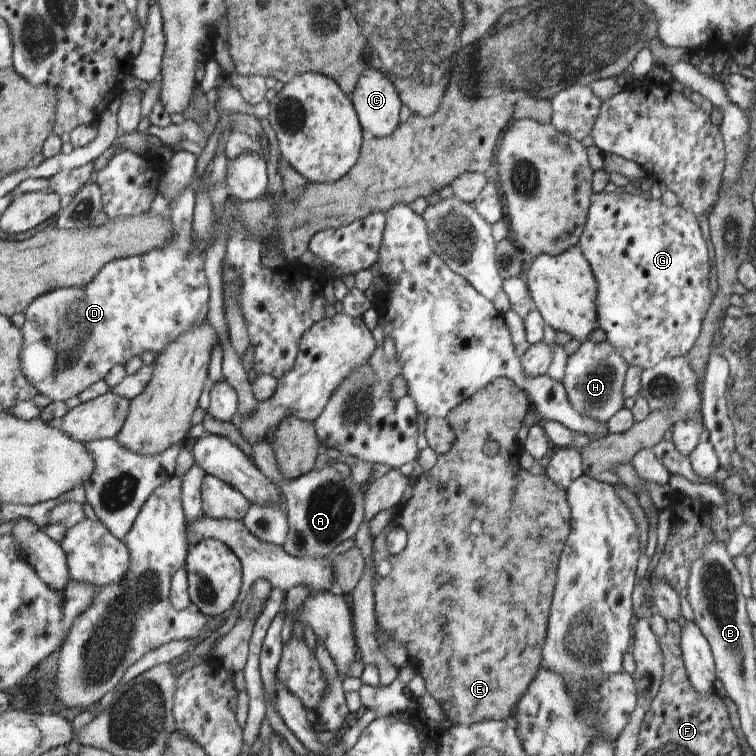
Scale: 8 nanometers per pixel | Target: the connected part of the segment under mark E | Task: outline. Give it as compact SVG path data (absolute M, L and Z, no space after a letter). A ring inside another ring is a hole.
M506 377L493 380L481 391L475 392L468 400L453 408L446 415L445 419L450 423L452 430L455 432L454 444L446 454L438 455L432 470L423 473L417 479L410 499L405 505L399 507L399 510L394 514L388 525L380 534L373 538L371 557L373 558L374 568L376 569L382 560L388 560L391 564L391 572L387 576L382 577L377 575L376 571L373 574L372 588L375 598L375 615L378 629L406 647L410 665L413 668L417 668L418 674L424 679L427 692L441 704L446 718L450 719L453 726L467 727L474 723L491 721L492 719L495 721L511 721L518 700L521 699L523 692L529 687L529 684L541 668L542 647L547 635L549 610L555 584L557 583L558 564L556 562L558 562L567 536L570 534L572 522L571 510L565 489L558 488L558 485L553 483L548 477L530 474L520 466L519 458L523 448L516 434L520 430L524 415L530 409L532 409L532 404L529 396L522 389L519 389L514 384L514 381ZM488 440L498 442L500 451L498 451L496 458L492 458L482 451L482 446ZM396 526L404 528L407 532L408 542L406 548L400 554L392 556L386 550L386 537Z

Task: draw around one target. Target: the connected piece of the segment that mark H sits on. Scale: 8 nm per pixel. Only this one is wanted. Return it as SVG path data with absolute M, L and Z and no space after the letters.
M589 339L584 341L578 350L568 357L561 378L571 407L582 416L599 423L607 423L610 417L623 407L623 386L628 367L627 362L607 340L599 343Z

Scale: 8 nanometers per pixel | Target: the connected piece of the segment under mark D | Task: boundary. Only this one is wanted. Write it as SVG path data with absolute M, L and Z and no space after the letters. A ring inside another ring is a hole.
M194 186L186 187L177 197L171 200L167 215L173 224L173 236L163 249L155 248L143 255L126 257L125 259L114 259L106 263L101 268L100 274L96 276L92 283L87 284L85 287L81 287L80 289L78 287L62 287L56 291L50 291L45 295L39 296L37 299L34 299L32 304L29 304L29 308L24 311L25 322L21 327L21 331L25 333L25 344L22 347L22 372L25 372L26 378L29 379L30 384L34 385L38 393L48 396L52 401L65 401L70 397L78 396L88 386L92 386L94 382L106 378L112 368L124 365L132 356L141 356L143 352L153 352L154 355L157 355L184 331L189 331L194 325L206 322L209 300L208 282L204 274L202 248L198 249L193 243L194 234L191 230L195 207L195 191L196 187Z

